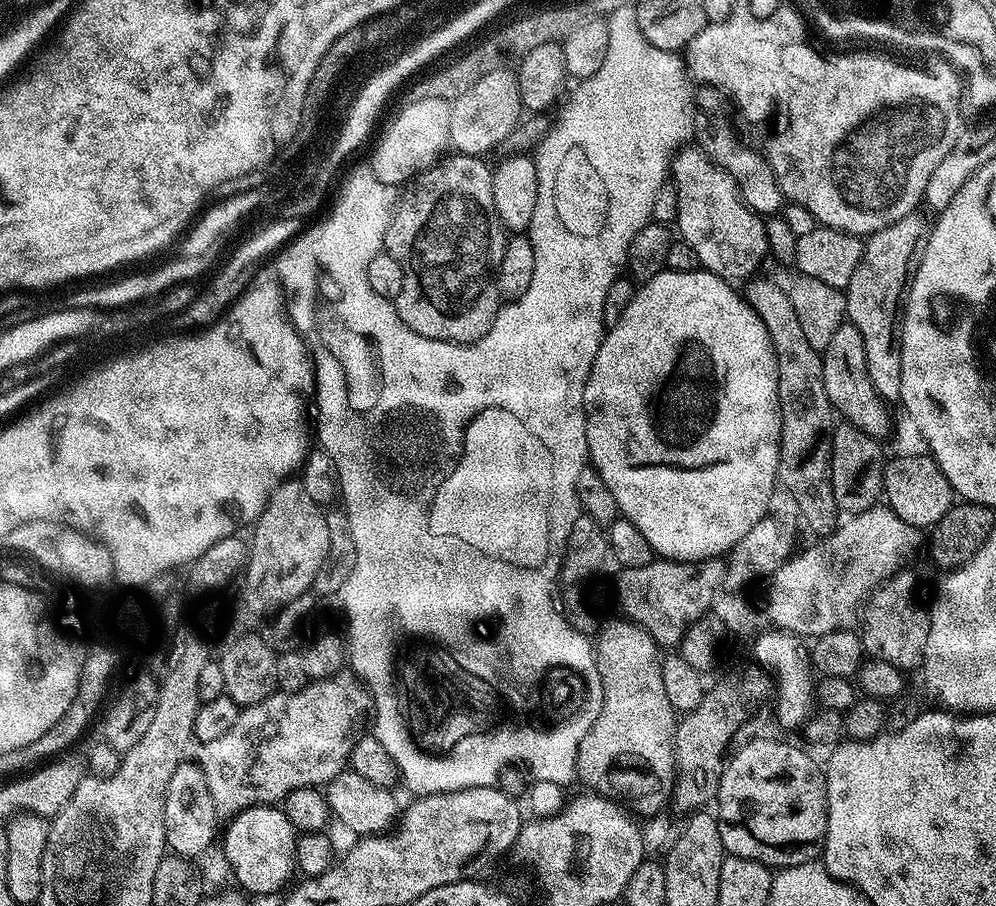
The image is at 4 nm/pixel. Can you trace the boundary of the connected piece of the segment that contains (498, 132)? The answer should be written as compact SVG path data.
M499 68L486 78L478 78L466 94L451 101L450 144L461 156L483 157L484 152L499 149L500 144L516 129L522 119L518 78L512 68Z

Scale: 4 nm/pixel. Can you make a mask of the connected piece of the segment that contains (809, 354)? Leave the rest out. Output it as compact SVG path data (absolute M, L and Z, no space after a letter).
M749 279L743 285L742 295L754 314L762 318L762 326L766 326L766 334L770 334L776 355L780 399L780 465L776 471L778 484L792 495L813 537L823 538L838 527L838 509L832 489L832 435L838 427L838 413L832 407L830 398L826 398L821 353L816 352L806 339L802 325L798 322L798 314L794 314L794 302L790 302L787 287L783 283L780 285L772 280L760 279Z

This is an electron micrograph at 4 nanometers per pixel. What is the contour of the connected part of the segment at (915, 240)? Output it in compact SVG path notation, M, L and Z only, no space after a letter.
M913 214L896 224L883 228L867 237L864 257L846 289L848 297L847 319L862 334L866 350L866 366L879 391L888 394L900 383L900 350L898 347L898 317L902 301L910 284L914 257L926 236L926 224L920 214Z

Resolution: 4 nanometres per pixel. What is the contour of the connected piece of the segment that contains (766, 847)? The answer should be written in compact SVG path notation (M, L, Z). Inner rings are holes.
M752 740L731 753L716 791L714 815L725 853L779 870L810 862L821 855L828 829L828 782L823 767L806 753L780 740Z

